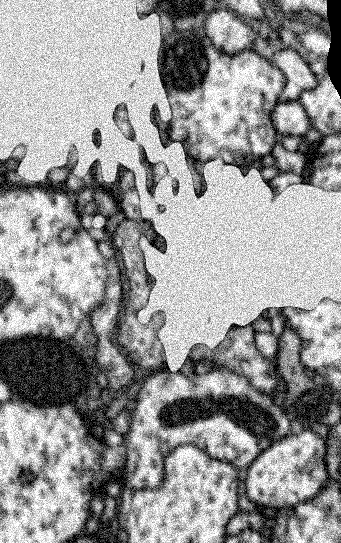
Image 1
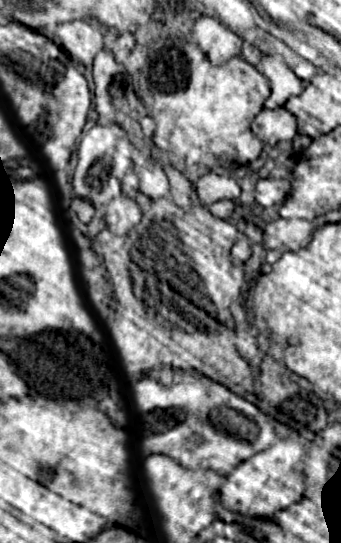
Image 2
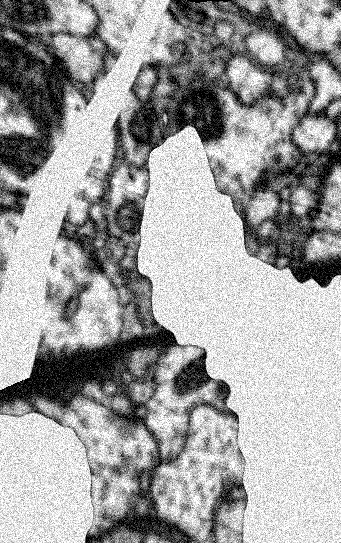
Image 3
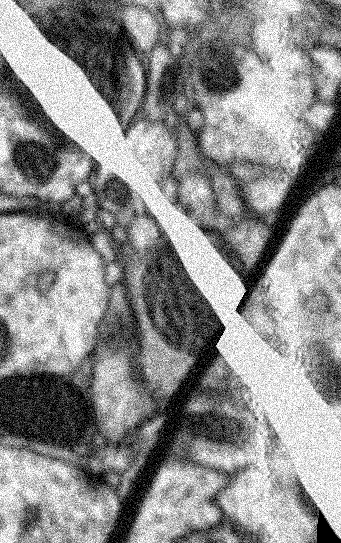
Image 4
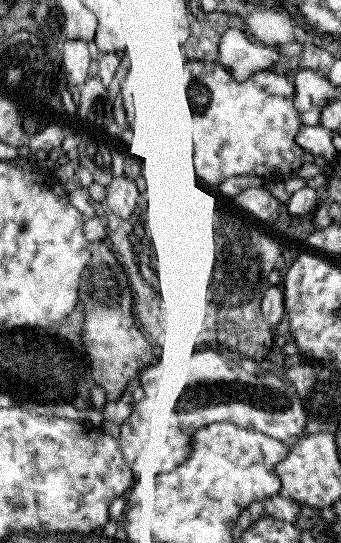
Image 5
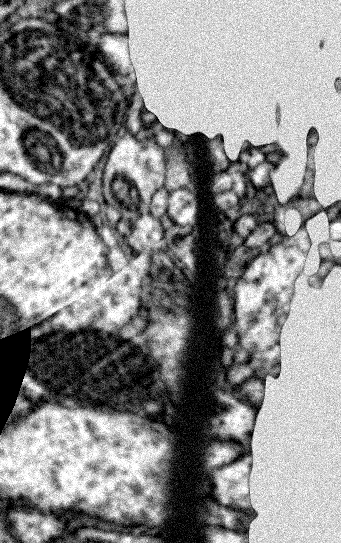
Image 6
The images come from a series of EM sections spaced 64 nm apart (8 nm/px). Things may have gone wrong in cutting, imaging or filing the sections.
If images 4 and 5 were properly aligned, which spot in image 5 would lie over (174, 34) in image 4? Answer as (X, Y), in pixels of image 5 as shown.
(103, 58)

